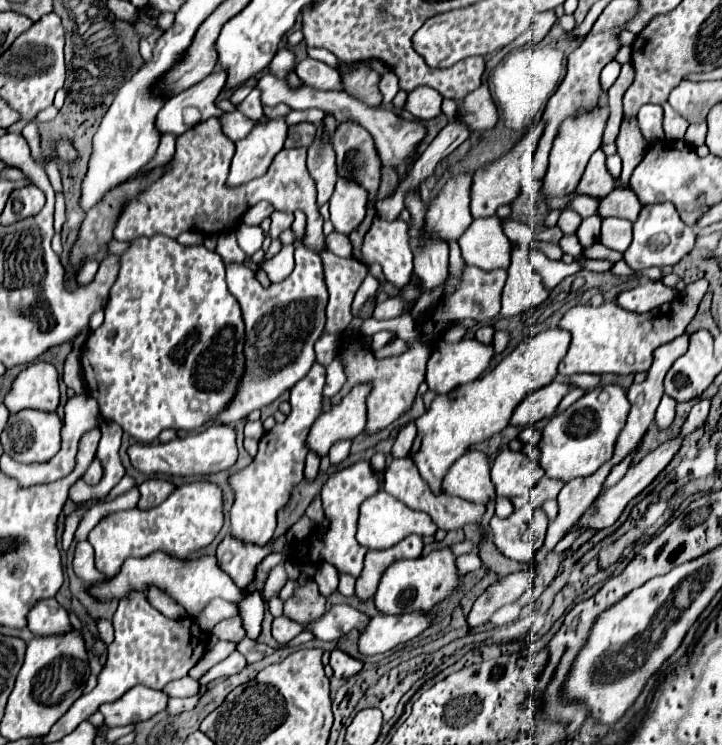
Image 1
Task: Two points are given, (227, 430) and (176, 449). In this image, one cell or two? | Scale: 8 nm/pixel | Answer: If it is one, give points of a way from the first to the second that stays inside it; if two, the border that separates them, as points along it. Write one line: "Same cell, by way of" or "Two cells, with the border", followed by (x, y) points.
Same cell, by way of (200, 442)

